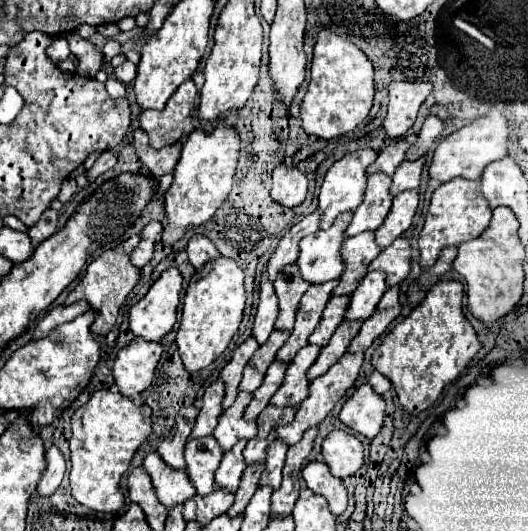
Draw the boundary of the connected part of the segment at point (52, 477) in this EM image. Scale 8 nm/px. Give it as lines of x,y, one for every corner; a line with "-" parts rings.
52,446
48,452
46,452
46,470
38,482
38,494
40,496
50,496
62,482
62,476
64,476
64,470
66,470
66,464
64,464
64,456
62,452

